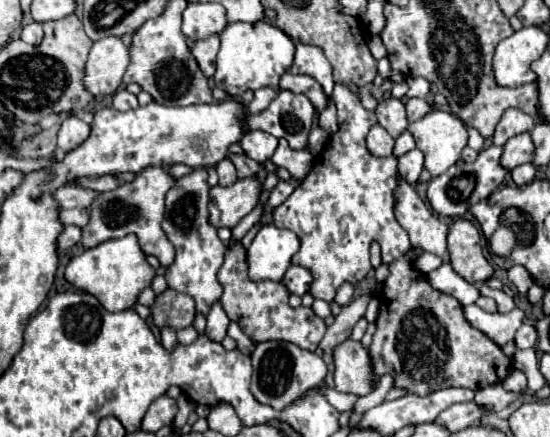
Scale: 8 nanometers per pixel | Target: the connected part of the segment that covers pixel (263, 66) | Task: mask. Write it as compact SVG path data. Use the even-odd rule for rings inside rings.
M259 20L257 24L233 22L221 32L221 48L217 54L217 72L215 82L223 88L231 98L241 96L245 90L259 90L259 88L273 88L279 90L279 78L287 72L295 58L295 44L293 40L279 30L275 24Z

